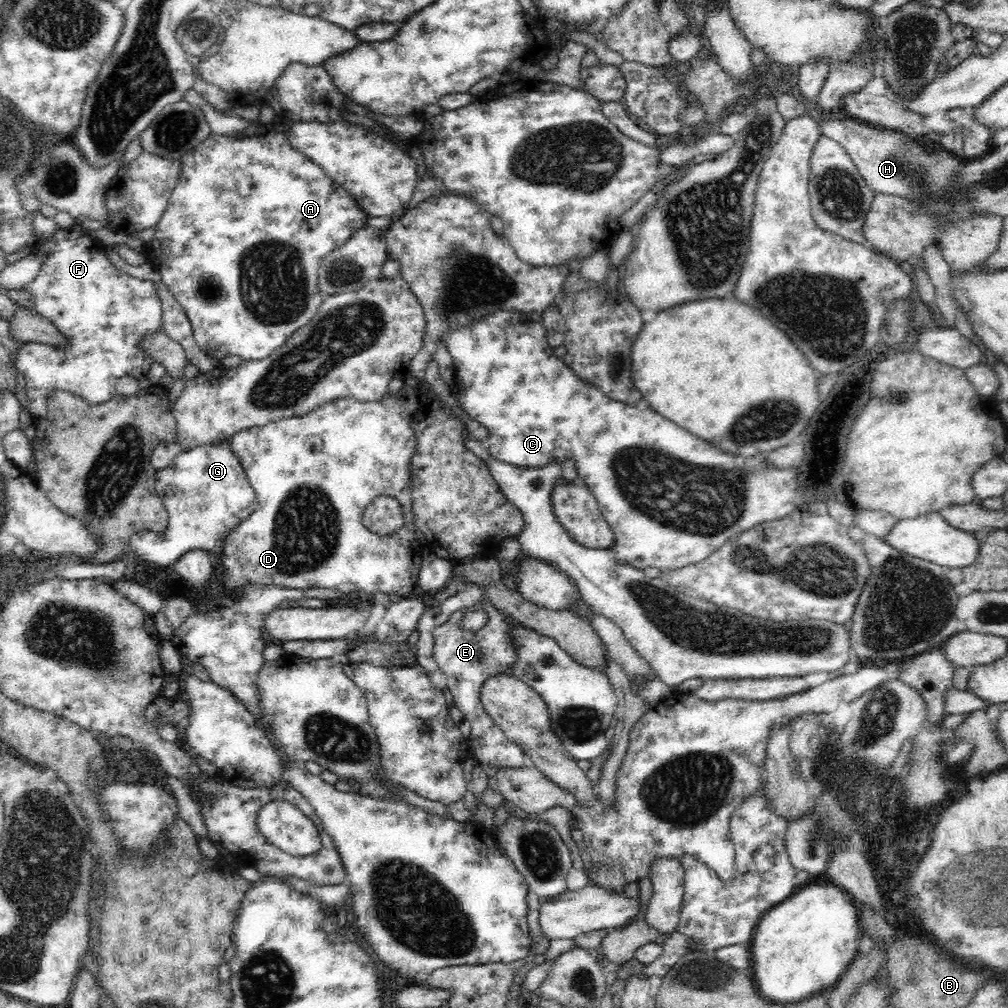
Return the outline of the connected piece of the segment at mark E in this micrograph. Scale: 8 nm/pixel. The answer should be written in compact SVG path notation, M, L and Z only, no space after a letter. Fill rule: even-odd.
M489 600L476 602L470 610L484 610L488 615L486 626L476 632L463 631L461 622L444 622L434 630L433 657L438 669L446 675L448 690L453 696L452 704L459 708L471 724L469 741L472 742L472 754L488 777L494 777L500 768L522 768L524 766L523 749L511 742L507 736L494 724L494 721L484 710L479 692L486 680L502 673L509 674L515 663L516 647L510 641L510 630L516 624L502 610L496 609Z

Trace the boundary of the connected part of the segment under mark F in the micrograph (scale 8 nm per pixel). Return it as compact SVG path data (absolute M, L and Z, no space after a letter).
M71 224L68 226L62 226L58 230L57 234L46 241L39 239L39 243L32 246L32 254L42 253L45 256L45 262L42 271L38 274L38 277L34 278L30 284L26 284L22 289L28 291L32 295L32 302L34 308L44 317L46 317L58 331L66 337L68 341L68 346L66 348L54 348L53 346L48 346L47 344L36 344L36 343L24 343L24 346L18 350L16 358L16 368L18 372L24 377L26 394L28 396L29 412L35 417L44 418L47 413L47 399L48 396L54 392L54 390L65 390L66 392L71 392L72 394L82 397L89 404L104 404L115 395L115 384L118 378L122 376L133 376L134 378L140 378L147 376L148 370L150 368L150 361L147 356L143 353L143 350L139 347L139 342L148 333L162 333L162 303L160 297L155 291L152 281L140 280L136 277L128 276L124 272L115 268L108 260L104 244L95 240L91 237L90 233L86 233L86 230L82 229L79 225Z

